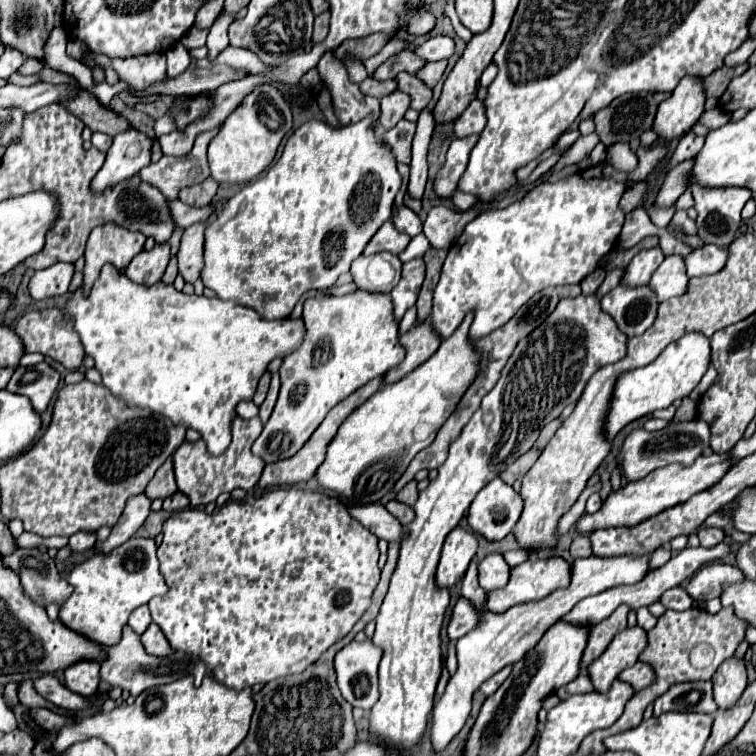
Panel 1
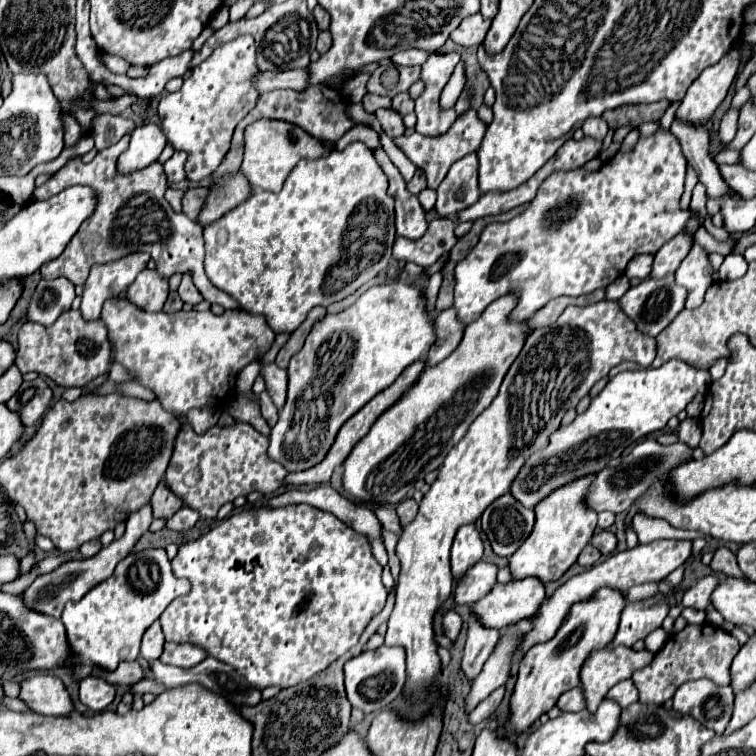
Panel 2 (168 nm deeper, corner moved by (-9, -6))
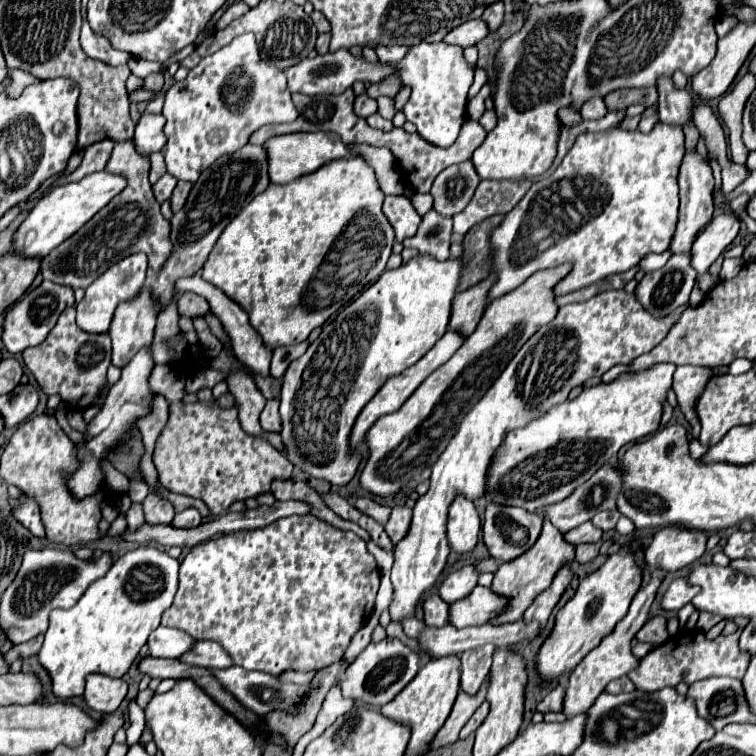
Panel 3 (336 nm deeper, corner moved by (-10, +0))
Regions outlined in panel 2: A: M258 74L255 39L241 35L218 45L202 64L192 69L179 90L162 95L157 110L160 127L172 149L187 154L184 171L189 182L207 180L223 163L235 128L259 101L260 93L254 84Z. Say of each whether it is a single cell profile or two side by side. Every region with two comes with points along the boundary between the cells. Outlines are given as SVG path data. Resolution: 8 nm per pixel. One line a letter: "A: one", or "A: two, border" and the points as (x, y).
A: one

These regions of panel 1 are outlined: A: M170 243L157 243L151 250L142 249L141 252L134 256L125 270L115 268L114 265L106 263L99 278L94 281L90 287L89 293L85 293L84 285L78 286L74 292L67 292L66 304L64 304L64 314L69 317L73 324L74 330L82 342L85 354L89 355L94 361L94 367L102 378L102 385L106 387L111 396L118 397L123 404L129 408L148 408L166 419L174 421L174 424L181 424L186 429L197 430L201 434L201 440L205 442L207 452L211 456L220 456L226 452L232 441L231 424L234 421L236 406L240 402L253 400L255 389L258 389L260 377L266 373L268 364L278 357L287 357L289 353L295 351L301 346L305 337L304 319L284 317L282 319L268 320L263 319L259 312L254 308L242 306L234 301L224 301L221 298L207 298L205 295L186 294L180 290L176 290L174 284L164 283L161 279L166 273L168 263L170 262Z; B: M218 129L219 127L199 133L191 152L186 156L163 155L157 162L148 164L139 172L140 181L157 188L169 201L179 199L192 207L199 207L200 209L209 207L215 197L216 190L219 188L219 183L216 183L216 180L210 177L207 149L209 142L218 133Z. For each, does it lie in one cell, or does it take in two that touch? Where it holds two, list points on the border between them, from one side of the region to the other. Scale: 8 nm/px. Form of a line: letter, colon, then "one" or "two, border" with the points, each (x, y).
A: two, border (124, 270), (131, 280), (147, 286), (157, 282), (160, 278)
B: two, border (209, 177), (184, 187), (178, 193), (179, 198)

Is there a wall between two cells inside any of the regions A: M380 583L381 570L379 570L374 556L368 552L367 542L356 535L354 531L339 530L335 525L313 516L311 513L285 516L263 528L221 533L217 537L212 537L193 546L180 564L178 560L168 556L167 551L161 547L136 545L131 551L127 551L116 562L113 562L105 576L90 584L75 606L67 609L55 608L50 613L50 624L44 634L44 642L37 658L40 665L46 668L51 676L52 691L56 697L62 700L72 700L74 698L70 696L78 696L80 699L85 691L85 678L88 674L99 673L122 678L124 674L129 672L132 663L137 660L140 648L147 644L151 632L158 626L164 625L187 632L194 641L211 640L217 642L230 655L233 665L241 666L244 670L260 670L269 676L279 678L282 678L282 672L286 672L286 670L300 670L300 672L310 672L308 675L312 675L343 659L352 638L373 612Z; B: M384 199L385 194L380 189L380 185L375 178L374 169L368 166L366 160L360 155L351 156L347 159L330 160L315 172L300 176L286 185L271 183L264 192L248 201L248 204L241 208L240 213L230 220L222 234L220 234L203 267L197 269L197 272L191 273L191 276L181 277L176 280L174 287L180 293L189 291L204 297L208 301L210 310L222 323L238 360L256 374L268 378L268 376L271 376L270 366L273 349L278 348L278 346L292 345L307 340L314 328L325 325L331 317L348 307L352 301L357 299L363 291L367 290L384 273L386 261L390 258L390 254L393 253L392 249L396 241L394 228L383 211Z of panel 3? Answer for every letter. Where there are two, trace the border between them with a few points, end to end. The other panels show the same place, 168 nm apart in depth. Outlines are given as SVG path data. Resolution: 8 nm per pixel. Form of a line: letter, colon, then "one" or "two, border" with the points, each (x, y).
A: two, border (179, 564), (177, 589), (171, 603), (160, 616), (161, 624)
B: two, border (202, 268), (201, 275), (219, 287), (245, 311), (250, 325), (263, 341), (273, 348)

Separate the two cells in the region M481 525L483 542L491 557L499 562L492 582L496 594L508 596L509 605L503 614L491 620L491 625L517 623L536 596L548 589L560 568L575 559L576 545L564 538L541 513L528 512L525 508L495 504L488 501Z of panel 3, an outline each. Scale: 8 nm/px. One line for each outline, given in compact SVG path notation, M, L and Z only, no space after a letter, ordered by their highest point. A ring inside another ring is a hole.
M488 501L487 504L481 525L481 535L491 557L494 557L499 563L504 563L514 560L529 550L542 531L543 515L540 512L528 512L525 508L518 506L495 504L491 501Z
M544 518L542 531L532 547L514 560L499 563L498 569L495 570L491 585L492 590L496 591L496 594L508 596L509 605L505 612L500 614L498 618L491 620L490 624L502 625L521 621L528 605L532 604L538 594L550 587L560 568L574 561L575 554L576 545L566 540L564 533L555 528L549 519Z

